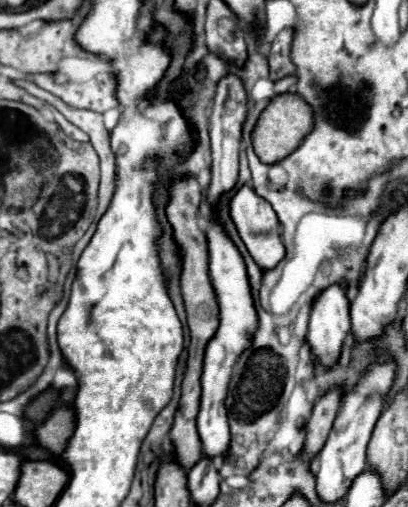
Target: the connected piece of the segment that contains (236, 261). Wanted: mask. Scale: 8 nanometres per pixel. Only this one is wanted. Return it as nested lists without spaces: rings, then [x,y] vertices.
[[[216,222],[208,224],[206,230],[208,246],[210,246],[210,276],[212,286],[218,296],[220,304],[220,326],[214,338],[210,340],[210,346],[206,346],[204,354],[204,370],[202,370],[202,398],[200,398],[200,412],[198,412],[198,432],[204,446],[204,454],[214,458],[216,454],[226,454],[230,444],[230,426],[228,426],[228,412],[224,406],[226,394],[228,394],[228,382],[232,376],[232,366],[236,364],[238,356],[246,346],[250,346],[250,338],[258,326],[258,316],[254,310],[246,266],[238,252],[238,248],[232,244],[232,240],[224,234],[222,226]]]

